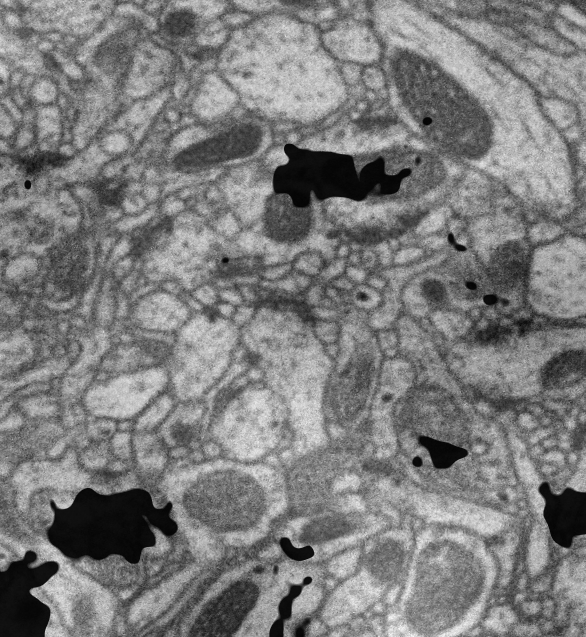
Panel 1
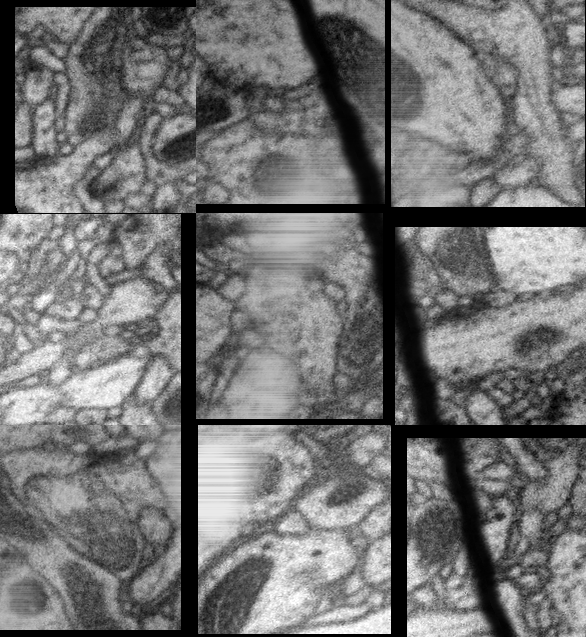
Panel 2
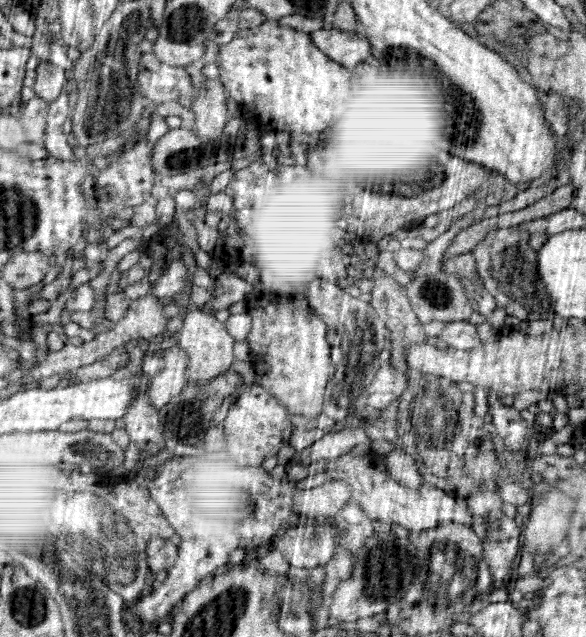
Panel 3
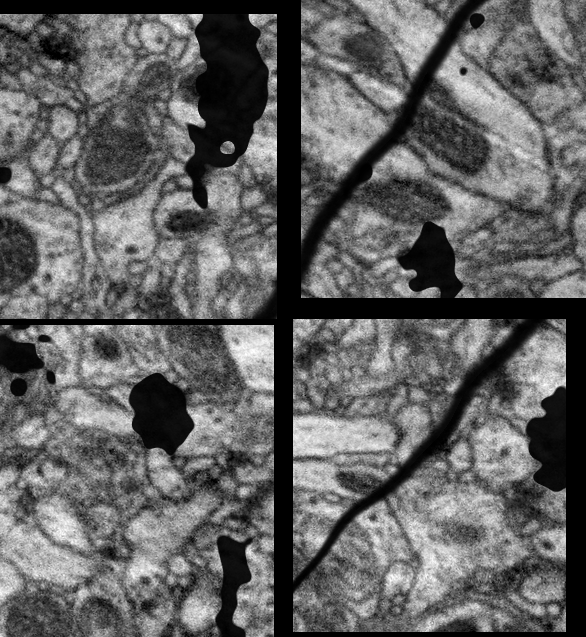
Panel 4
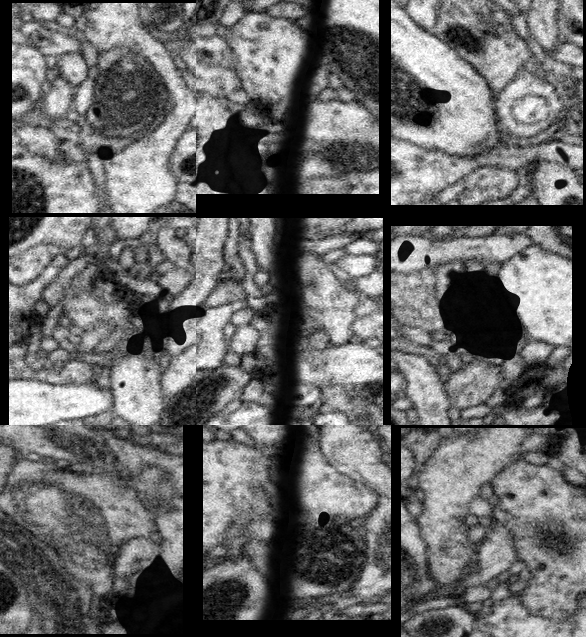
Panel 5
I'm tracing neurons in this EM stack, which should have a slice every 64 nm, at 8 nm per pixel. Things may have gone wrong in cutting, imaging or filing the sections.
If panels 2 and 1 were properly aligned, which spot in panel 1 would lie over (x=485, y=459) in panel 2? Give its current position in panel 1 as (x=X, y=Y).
(x=499, y=480)

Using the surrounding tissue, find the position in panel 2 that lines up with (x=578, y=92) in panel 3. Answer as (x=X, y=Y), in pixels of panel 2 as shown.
(x=515, y=46)

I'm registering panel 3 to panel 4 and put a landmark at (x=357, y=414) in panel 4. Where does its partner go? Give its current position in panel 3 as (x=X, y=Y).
(x=81, y=382)

